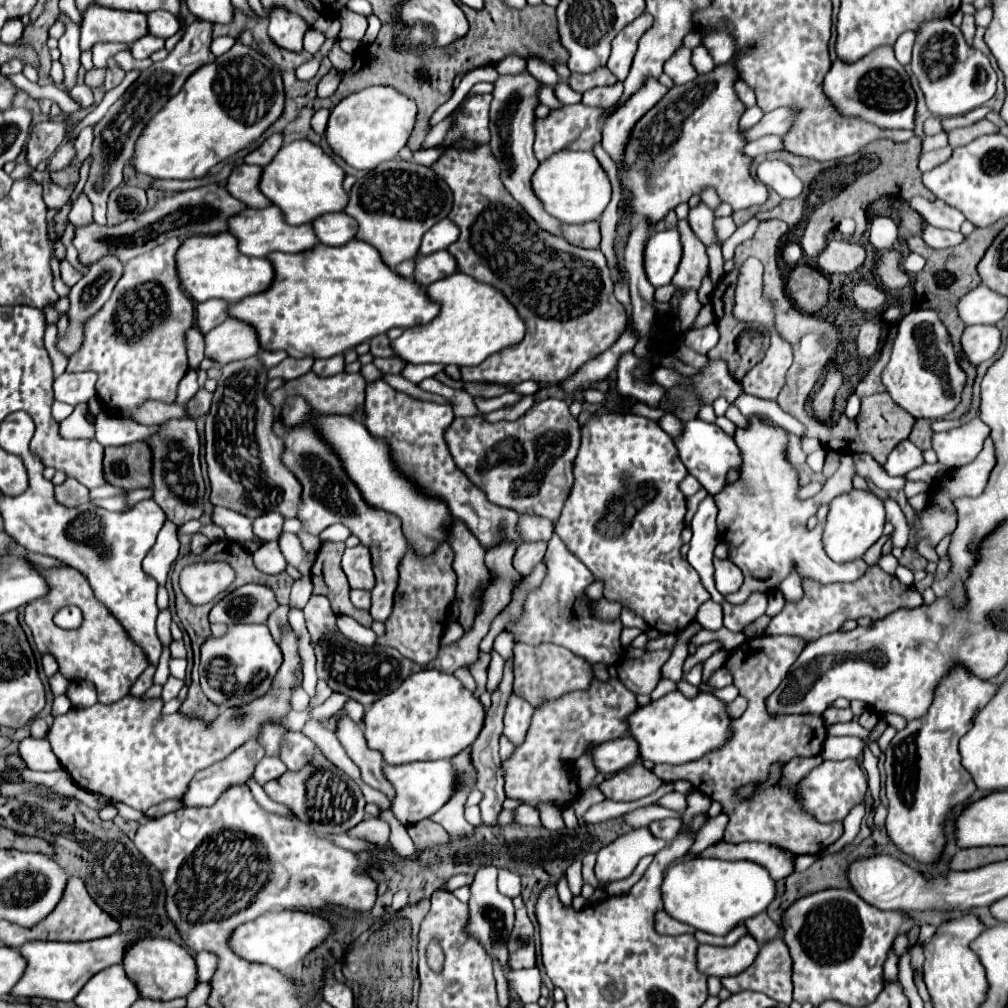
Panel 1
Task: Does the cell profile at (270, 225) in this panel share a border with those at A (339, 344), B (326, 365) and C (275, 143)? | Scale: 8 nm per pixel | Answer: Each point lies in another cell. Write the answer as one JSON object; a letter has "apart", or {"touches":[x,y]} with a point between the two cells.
{"A":{"touches":[293,252]},"B":"apart","C":"apart"}

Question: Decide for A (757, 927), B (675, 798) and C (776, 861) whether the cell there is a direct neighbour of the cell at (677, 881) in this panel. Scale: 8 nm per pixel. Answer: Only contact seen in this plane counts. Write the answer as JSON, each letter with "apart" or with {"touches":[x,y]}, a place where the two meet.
{"A":{"touches":[753,916]},"B":"apart","C":{"touches":[742,859]}}

